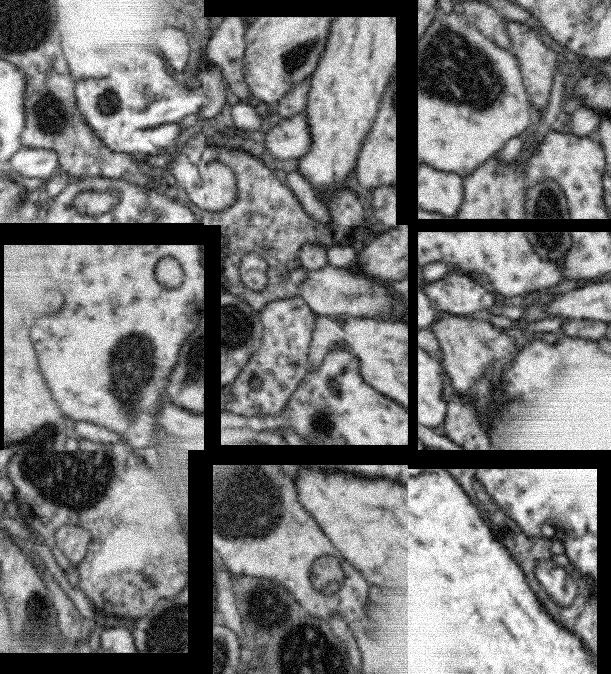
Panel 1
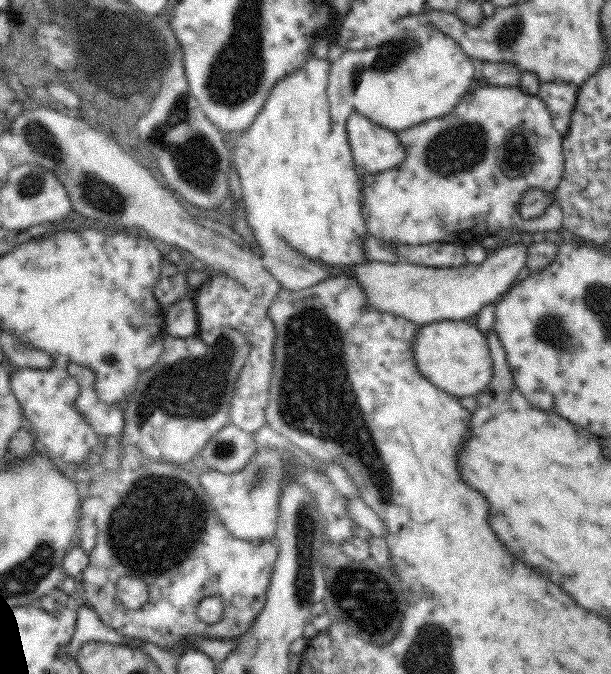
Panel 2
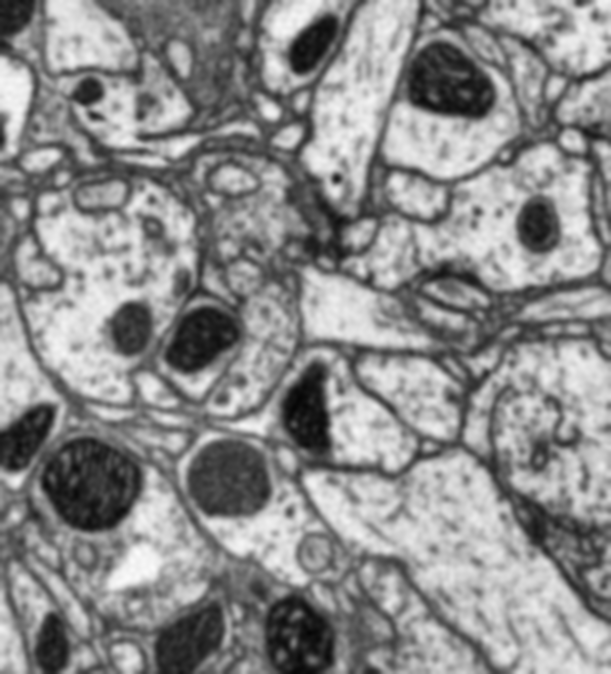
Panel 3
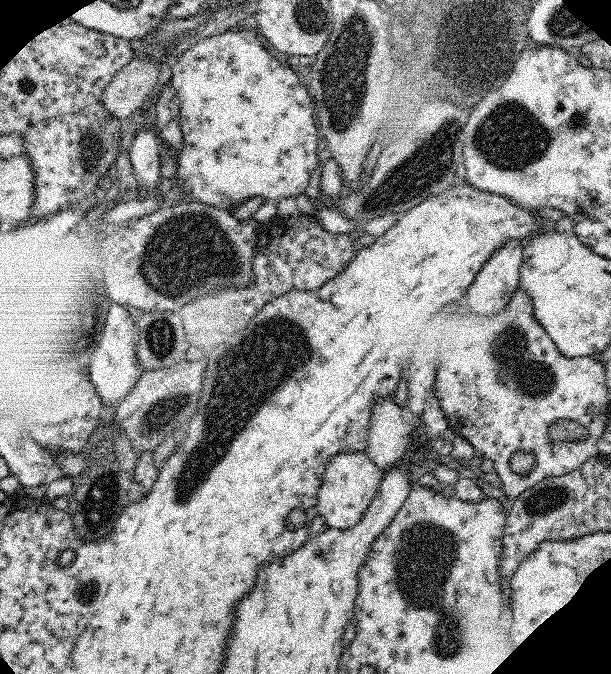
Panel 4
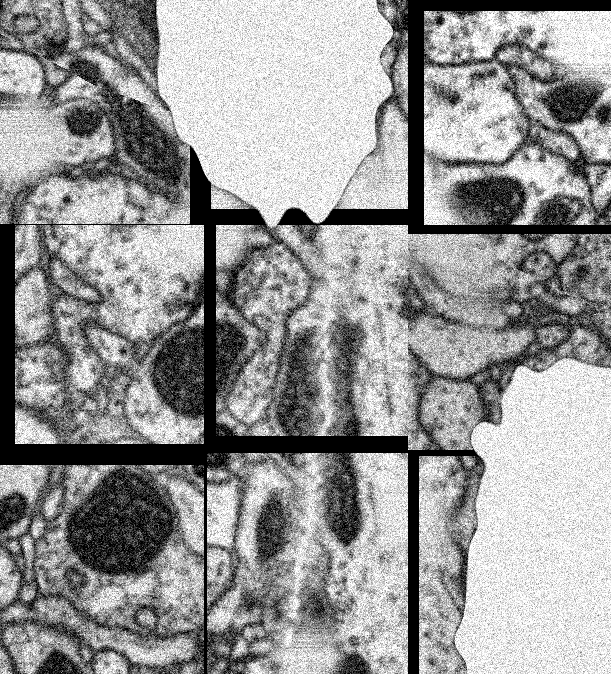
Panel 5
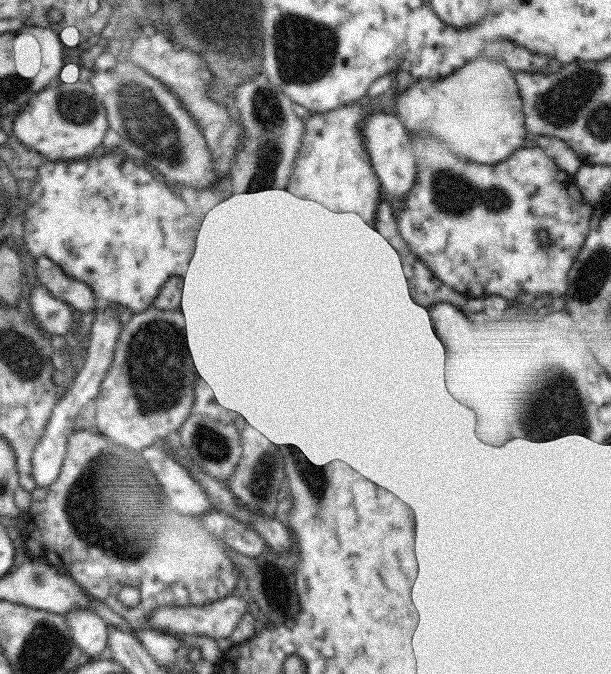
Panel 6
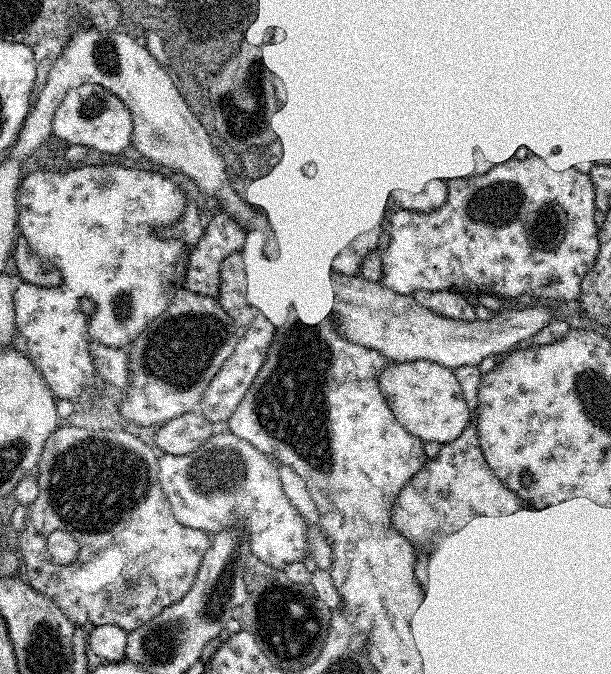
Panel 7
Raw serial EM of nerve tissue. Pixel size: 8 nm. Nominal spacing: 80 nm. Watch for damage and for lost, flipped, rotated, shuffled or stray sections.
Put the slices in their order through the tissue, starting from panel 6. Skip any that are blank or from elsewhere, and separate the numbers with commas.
6, 4, 5, 2, 7, 3, 1

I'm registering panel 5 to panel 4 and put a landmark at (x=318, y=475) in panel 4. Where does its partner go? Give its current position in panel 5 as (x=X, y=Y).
(x=427, y=431)

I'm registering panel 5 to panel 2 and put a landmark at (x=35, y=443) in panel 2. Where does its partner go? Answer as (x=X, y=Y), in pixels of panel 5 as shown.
(x=53, y=366)

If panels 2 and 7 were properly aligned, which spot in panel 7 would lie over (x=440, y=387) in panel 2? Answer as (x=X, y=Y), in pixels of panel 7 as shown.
(x=413, y=431)

